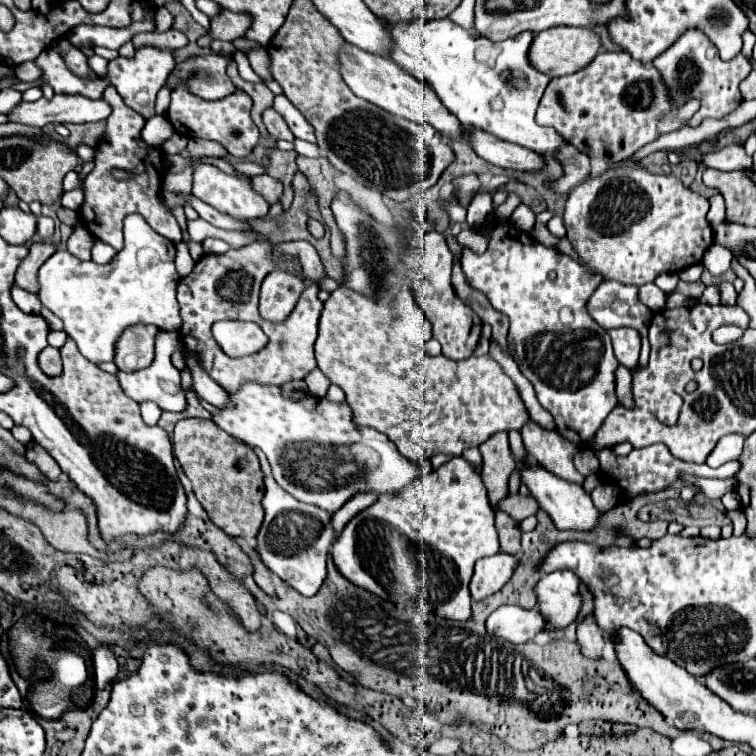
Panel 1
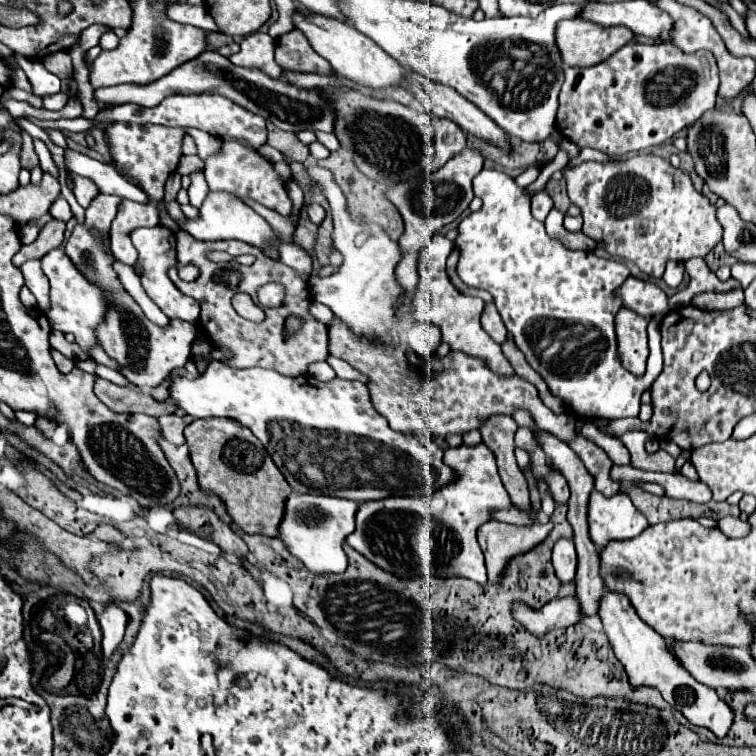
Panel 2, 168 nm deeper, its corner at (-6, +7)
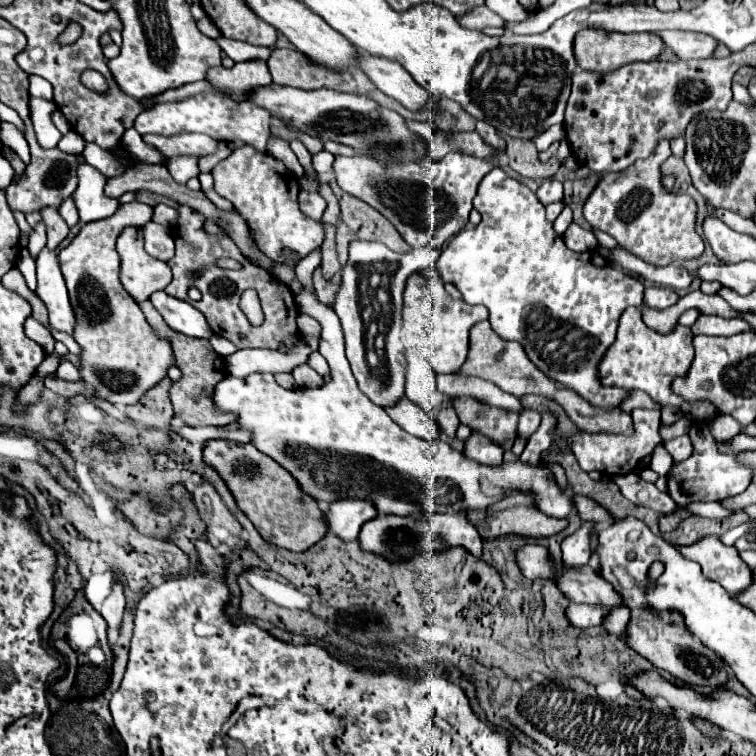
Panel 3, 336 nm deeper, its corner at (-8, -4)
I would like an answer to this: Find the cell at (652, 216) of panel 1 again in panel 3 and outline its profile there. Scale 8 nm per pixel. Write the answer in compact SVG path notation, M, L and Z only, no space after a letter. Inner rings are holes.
M661 140L659 148L649 158L637 160L623 172L603 174L583 204L583 216L593 228L607 232L619 246L653 266L693 260L705 250L705 242L695 230L695 200L685 192L665 190L661 182L661 164L669 156L669 142Z

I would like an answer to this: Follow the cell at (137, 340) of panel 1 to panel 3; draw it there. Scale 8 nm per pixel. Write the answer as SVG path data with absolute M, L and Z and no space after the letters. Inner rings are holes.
M127 202L119 204L119 212L115 216L109 216L107 220L97 220L91 224L85 224L81 232L73 238L73 242L59 252L59 264L63 278L69 288L71 304L75 308L77 316L77 326L75 326L75 340L81 344L83 354L81 354L81 376L87 384L91 384L99 396L111 404L137 404L143 394L159 384L169 372L171 366L175 366L175 356L171 352L171 342L167 338L159 338L151 324L147 322L145 314L141 312L139 304L131 298L131 294L121 286L119 282L119 256L115 252L115 240L121 234L125 226L139 226L145 224L153 218L153 206L143 204L143 202Z

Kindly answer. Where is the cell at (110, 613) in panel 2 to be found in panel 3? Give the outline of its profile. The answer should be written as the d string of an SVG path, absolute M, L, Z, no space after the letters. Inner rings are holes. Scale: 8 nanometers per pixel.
M115 584L109 598L101 606L101 616L109 624L109 634L115 636L119 632L119 626L123 622L123 612L125 612L125 596L123 596L123 586Z

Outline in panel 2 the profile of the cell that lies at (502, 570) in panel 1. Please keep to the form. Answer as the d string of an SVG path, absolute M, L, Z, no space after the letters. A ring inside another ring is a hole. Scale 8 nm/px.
M499 521L483 523L477 531L477 537L485 553L485 565L487 565L489 579L497 581L511 553L529 551L529 547L545 539L551 529L553 529L551 521L531 523L531 525L509 525L509 523L499 523Z

